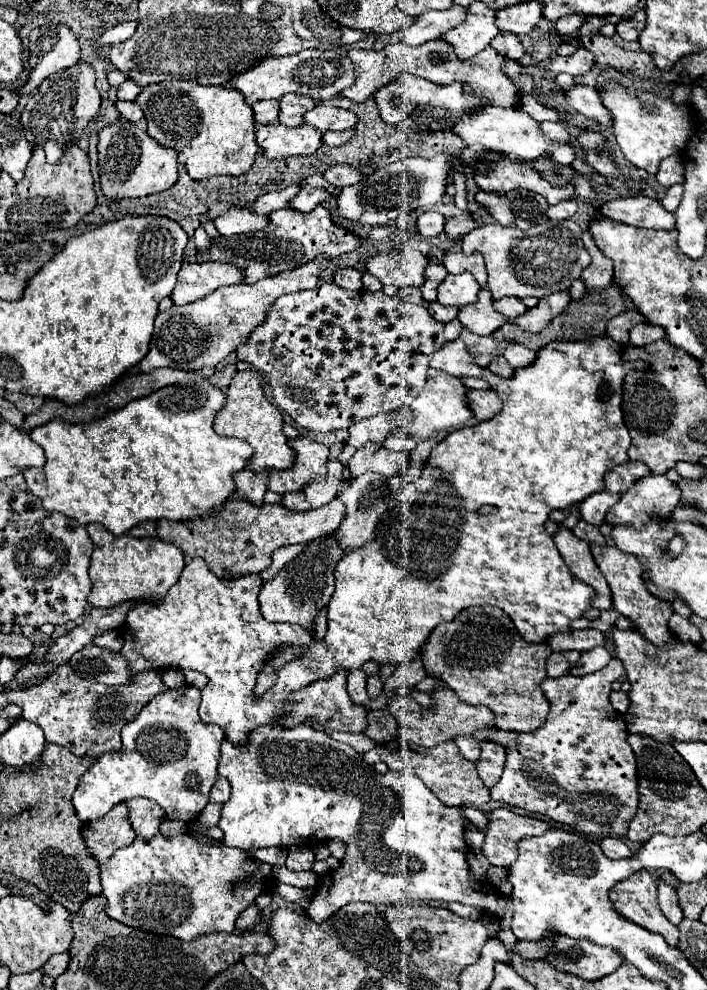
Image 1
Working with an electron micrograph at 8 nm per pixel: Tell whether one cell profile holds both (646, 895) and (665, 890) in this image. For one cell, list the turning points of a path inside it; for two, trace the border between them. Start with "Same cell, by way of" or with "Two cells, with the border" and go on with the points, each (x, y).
Two cells, with the border (658, 881), (657, 904), (660, 906), (661, 912), (666, 916), (666, 919), (668, 919), (668, 921), (670, 921), (672, 925), (675, 925), (678, 928)

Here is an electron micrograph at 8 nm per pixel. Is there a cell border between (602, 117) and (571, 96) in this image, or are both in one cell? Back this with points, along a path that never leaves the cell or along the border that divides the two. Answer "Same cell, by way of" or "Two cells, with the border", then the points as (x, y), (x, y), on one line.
Same cell, by way of (586, 107)

